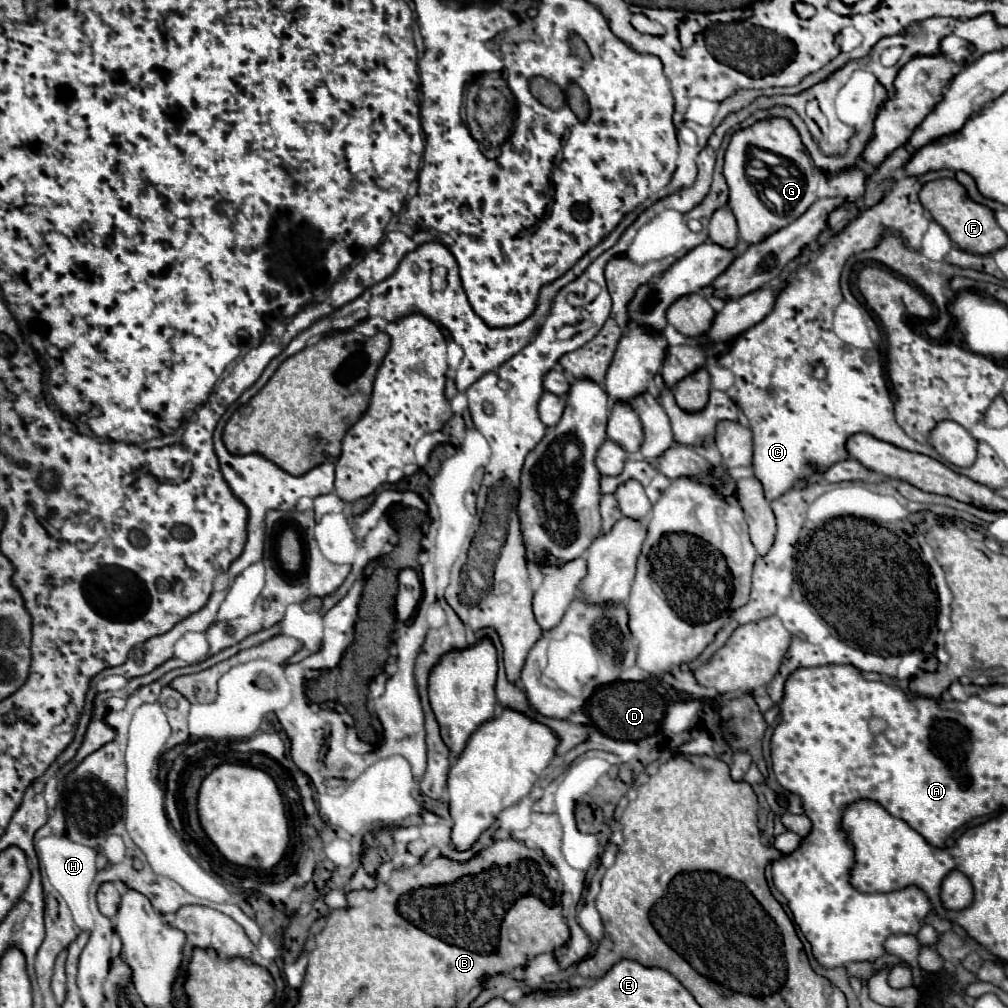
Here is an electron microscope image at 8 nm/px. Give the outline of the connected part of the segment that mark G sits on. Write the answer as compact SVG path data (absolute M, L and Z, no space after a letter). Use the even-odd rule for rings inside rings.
M767 117L733 133L725 151L729 207L739 225L739 239L757 243L803 215L815 201L819 177L799 131L785 117ZM757 177L765 183L757 183Z

